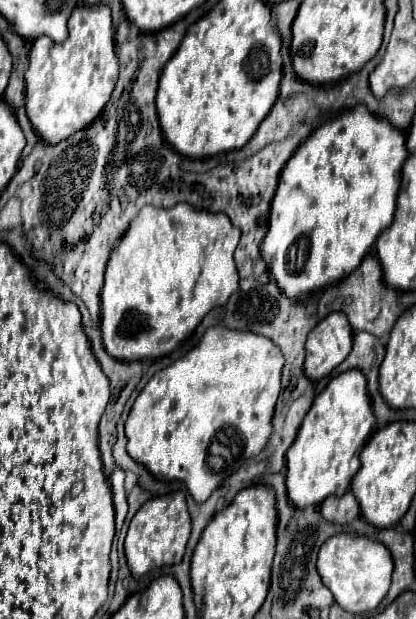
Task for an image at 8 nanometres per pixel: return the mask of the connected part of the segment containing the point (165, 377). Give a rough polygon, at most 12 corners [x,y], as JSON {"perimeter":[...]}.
{"perimeter":[[207,329],[157,371],[127,451],[197,503],[273,433],[283,351]]}

